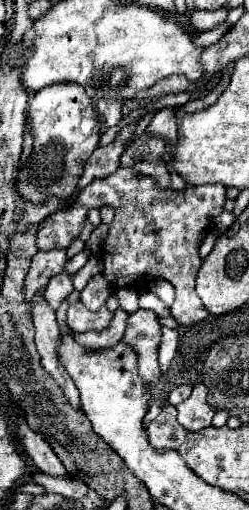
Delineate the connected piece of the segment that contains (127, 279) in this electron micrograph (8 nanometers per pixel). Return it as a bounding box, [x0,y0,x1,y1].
[37,166,227,326]

